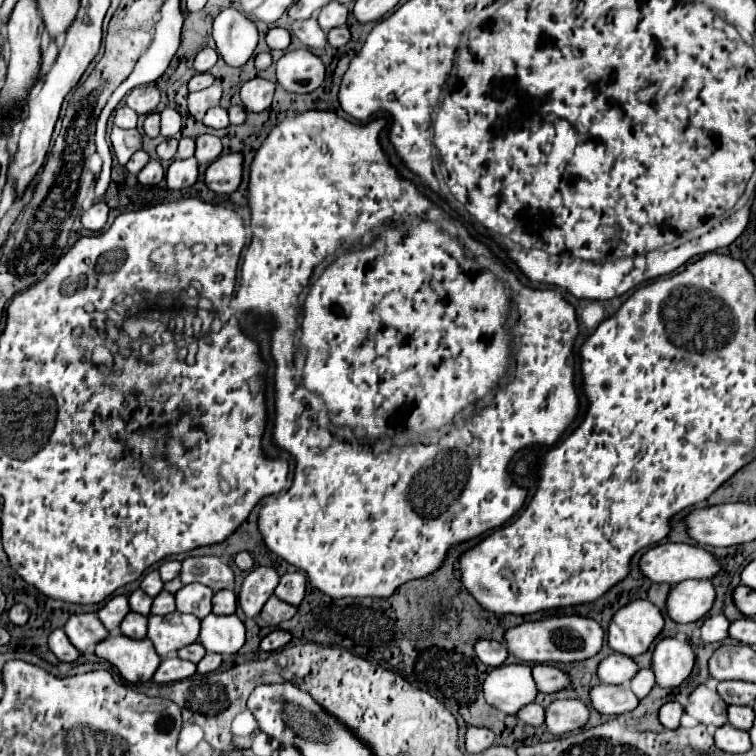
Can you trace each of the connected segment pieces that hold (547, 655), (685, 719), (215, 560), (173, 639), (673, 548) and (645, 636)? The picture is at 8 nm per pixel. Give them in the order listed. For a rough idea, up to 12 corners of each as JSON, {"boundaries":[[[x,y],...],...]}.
{"boundaries":[[[548,616],[504,632],[508,654],[530,664],[594,656],[592,618]],[[700,684],[688,696],[682,728],[726,724],[726,702]],[[218,556],[182,562],[182,584],[214,592],[234,588],[234,572]],[[148,616],[148,638],[162,658],[196,642],[200,620]],[[664,542],[642,554],[652,582],[712,578],[720,564],[704,548]],[[648,600],[618,608],[606,642],[626,656],[644,654],[664,616]]]}

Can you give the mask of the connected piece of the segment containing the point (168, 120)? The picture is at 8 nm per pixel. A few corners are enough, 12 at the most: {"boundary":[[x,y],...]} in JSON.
{"boundary":[[174,108],[160,112],[160,134],[172,138],[180,132],[180,114]]}

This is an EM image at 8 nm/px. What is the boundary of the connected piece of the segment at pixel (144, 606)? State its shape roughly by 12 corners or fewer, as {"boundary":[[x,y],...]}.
{"boundary":[[140,588],[130,594],[130,608],[150,614],[152,598]]}

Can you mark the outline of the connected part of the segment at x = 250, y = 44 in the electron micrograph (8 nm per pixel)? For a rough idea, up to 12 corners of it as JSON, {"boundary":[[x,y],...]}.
{"boundary":[[236,8],[214,20],[214,42],[228,66],[244,66],[258,30]]}

